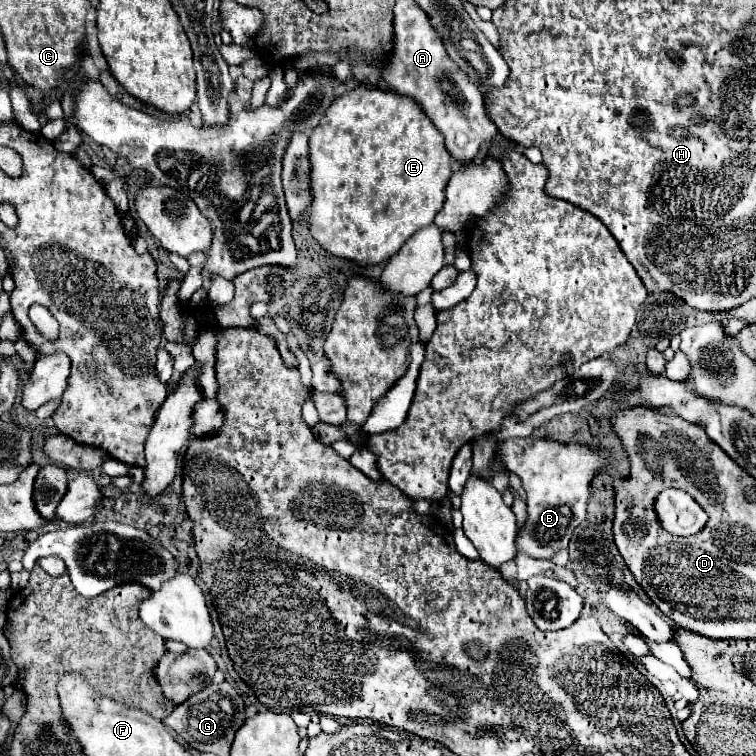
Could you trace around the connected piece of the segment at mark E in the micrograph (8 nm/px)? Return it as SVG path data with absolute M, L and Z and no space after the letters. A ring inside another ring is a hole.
M374 87L370 91L346 91L344 95L340 95L330 109L326 111L326 117L322 117L322 121L316 125L316 129L310 135L310 161L312 161L312 193L314 193L314 201L310 207L310 229L312 229L312 237L332 255L338 257L346 257L350 261L362 263L362 265L376 265L382 263L384 259L392 257L402 245L404 241L416 233L416 229L422 229L426 225L430 225L436 217L436 213L442 209L444 205L444 189L450 181L450 173L452 173L452 157L444 147L444 137L442 133L434 127L434 123L430 123L428 115L424 113L424 109L420 107L420 103L412 97L400 95L392 89L386 87Z

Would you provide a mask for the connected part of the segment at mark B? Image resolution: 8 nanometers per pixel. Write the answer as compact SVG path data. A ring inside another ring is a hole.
M512 437L498 447L498 459L510 473L522 479L526 491L528 519L516 537L518 551L534 559L552 559L558 551L568 547L572 531L586 517L590 481L606 461L602 451L590 451L582 445L550 443L544 439L532 441L530 437Z

